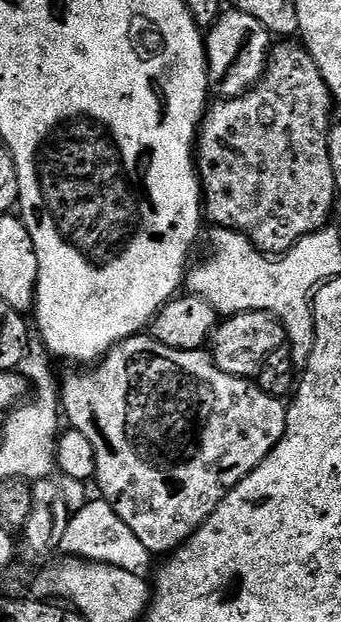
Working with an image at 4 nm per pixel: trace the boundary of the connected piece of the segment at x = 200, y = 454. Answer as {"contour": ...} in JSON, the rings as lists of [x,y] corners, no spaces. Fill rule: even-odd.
{"contour":[[[148,333],[133,334],[127,340],[123,340],[117,346],[112,346],[105,357],[92,368],[81,368],[78,374],[64,375],[59,386],[59,405],[72,429],[83,432],[87,440],[91,440],[91,448],[95,448],[95,462],[97,472],[95,483],[99,489],[100,497],[104,498],[111,508],[139,536],[143,548],[147,548],[154,556],[168,556],[174,550],[179,549],[185,541],[196,532],[206,520],[219,508],[219,504],[236,486],[243,481],[274,448],[285,435],[286,403],[280,398],[273,398],[267,392],[263,392],[256,381],[240,378],[239,376],[227,376],[217,365],[213,363],[212,353],[208,349],[180,350],[179,348],[167,348],[167,344],[159,344]]]}

